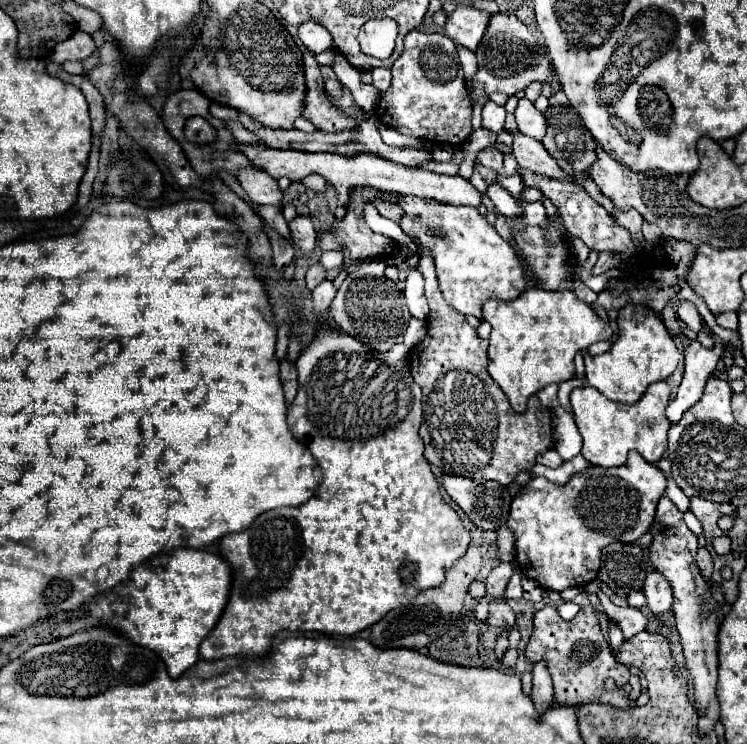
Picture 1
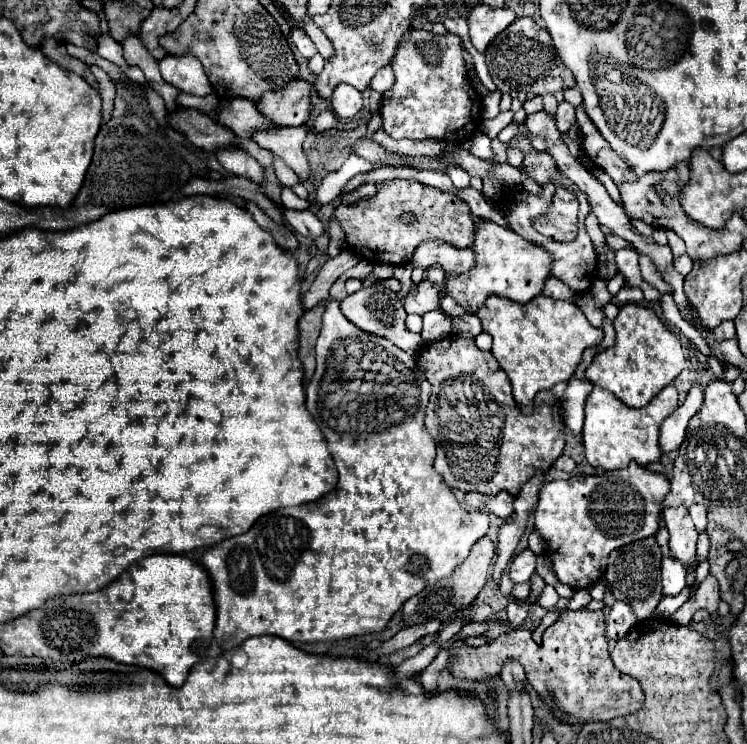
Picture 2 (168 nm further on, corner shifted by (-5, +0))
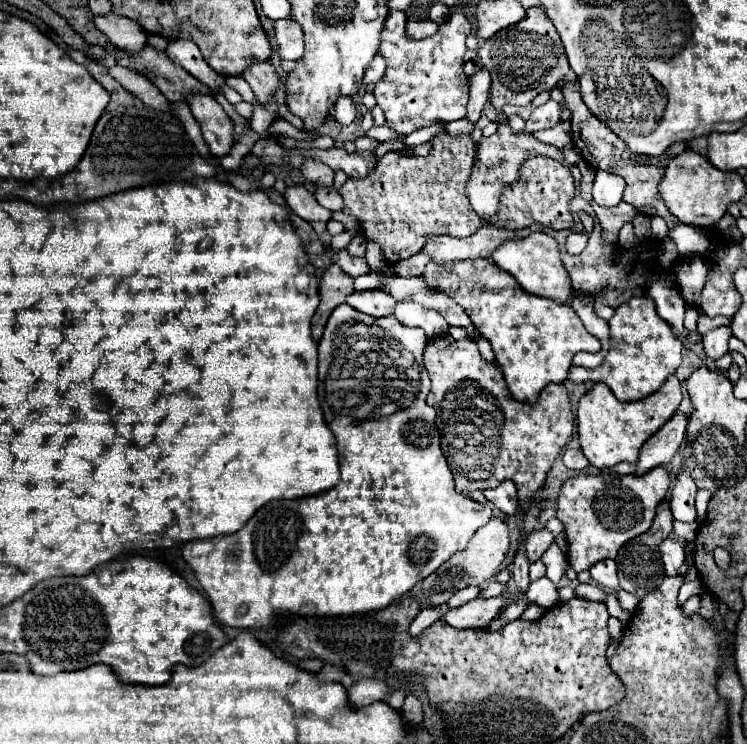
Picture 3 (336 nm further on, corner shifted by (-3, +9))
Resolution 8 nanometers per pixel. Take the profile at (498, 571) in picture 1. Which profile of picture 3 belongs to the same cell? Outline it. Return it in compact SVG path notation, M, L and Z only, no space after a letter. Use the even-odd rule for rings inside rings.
M537 529L533 531L529 537L527 537L527 557L529 561L537 561L549 547L551 543L555 541L555 537L551 535L551 531L547 529Z

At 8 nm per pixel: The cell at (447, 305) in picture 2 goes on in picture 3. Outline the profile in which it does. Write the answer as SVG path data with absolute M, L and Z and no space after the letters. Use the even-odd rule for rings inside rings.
M465 259L465 263L449 263L449 267L431 261L423 275L433 291L455 299L473 321L479 335L491 343L495 361L517 401L533 403L545 385L563 383L575 353L601 351L599 339L583 327L571 305L525 293L521 285L517 285L507 271L495 267L491 259Z

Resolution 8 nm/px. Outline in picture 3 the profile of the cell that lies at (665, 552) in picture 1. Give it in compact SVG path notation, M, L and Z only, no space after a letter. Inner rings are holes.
M681 463L681 469L677 473L677 483L671 493L671 513L677 521L685 521L685 523L695 521L695 493L697 493L697 485L689 475L689 467Z

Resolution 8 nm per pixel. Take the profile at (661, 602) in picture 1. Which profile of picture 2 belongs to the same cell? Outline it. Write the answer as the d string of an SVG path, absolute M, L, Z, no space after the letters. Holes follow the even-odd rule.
M665 558L661 564L661 584L663 584L663 596L677 596L685 586L685 576L683 576L683 564Z

